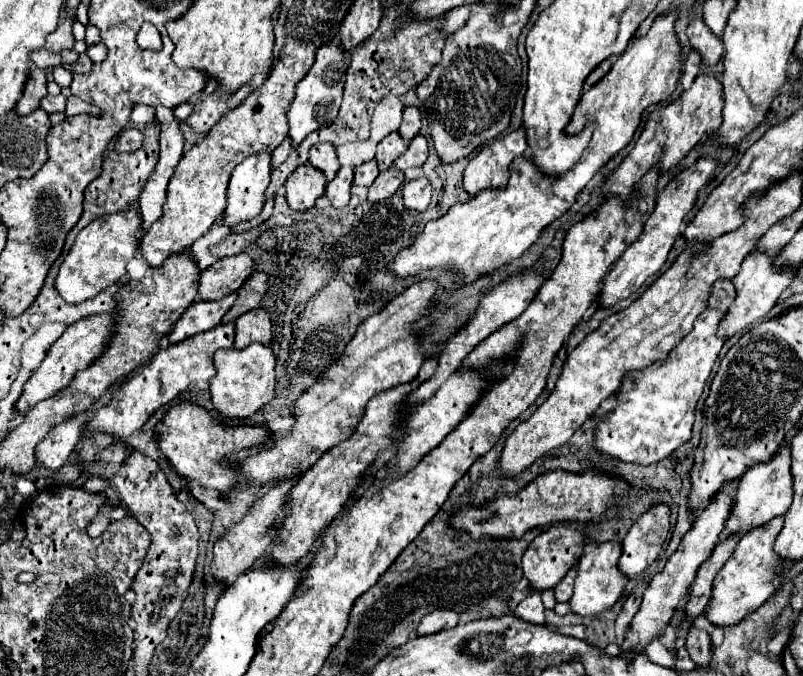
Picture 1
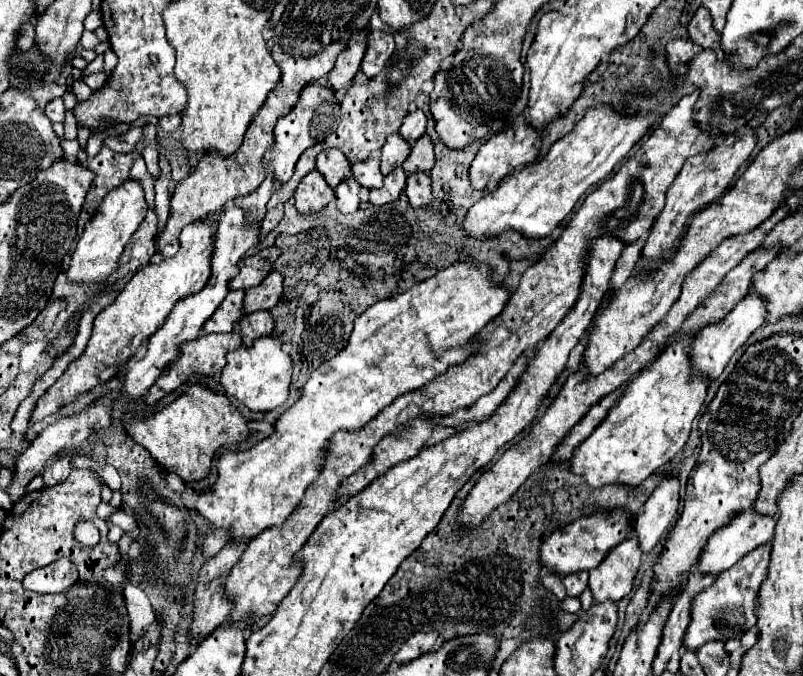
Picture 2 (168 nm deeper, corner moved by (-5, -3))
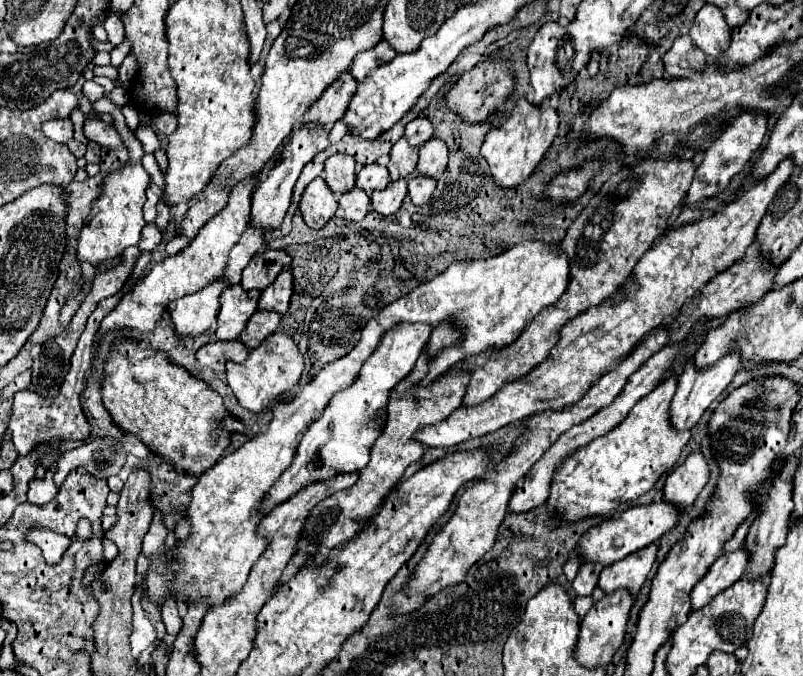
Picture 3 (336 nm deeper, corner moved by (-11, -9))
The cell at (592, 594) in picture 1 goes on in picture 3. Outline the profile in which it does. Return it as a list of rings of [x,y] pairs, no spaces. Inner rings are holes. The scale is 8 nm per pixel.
[[[651,543],[645,549],[631,553],[627,559],[603,567],[599,575],[599,587],[607,595],[615,589],[629,589],[633,595],[637,595],[657,559],[657,551],[659,543]]]

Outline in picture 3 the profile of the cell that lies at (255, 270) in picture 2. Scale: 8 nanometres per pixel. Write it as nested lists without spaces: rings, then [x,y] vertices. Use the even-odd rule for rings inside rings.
[[[261,249],[259,253],[253,255],[249,265],[245,267],[241,285],[243,289],[265,289],[289,265],[291,265],[291,257],[287,251]]]

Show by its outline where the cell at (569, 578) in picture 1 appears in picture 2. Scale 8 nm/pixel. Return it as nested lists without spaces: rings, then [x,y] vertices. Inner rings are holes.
[[[587,571],[567,575],[561,581],[563,581],[565,589],[567,589],[567,597],[579,597],[583,593],[583,589],[587,587]]]

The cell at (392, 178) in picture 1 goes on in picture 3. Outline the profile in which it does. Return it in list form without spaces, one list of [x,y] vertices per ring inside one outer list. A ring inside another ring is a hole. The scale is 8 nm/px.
[[[405,179],[391,181],[385,189],[373,191],[373,195],[371,195],[371,207],[379,215],[383,215],[383,217],[393,215],[393,213],[399,211],[405,195],[407,195],[407,181]]]

